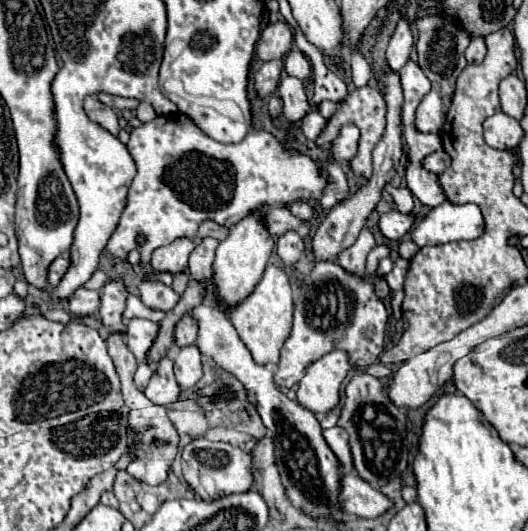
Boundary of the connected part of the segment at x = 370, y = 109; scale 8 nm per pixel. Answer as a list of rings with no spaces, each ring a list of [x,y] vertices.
[[[363,86],[363,88],[353,90],[343,102],[339,102],[337,112],[335,112],[333,118],[327,122],[327,126],[323,128],[323,132],[317,136],[315,144],[317,144],[321,150],[329,152],[331,146],[333,146],[333,142],[335,142],[335,138],[339,136],[341,128],[347,126],[347,124],[355,124],[355,126],[361,130],[359,148],[357,148],[357,154],[351,158],[349,166],[351,166],[351,170],[353,170],[357,176],[371,178],[371,172],[373,172],[373,168],[371,168],[371,152],[373,152],[375,144],[379,142],[379,138],[383,136],[383,130],[385,130],[385,100],[383,100],[383,94],[381,94],[379,90],[369,88],[369,86]]]

